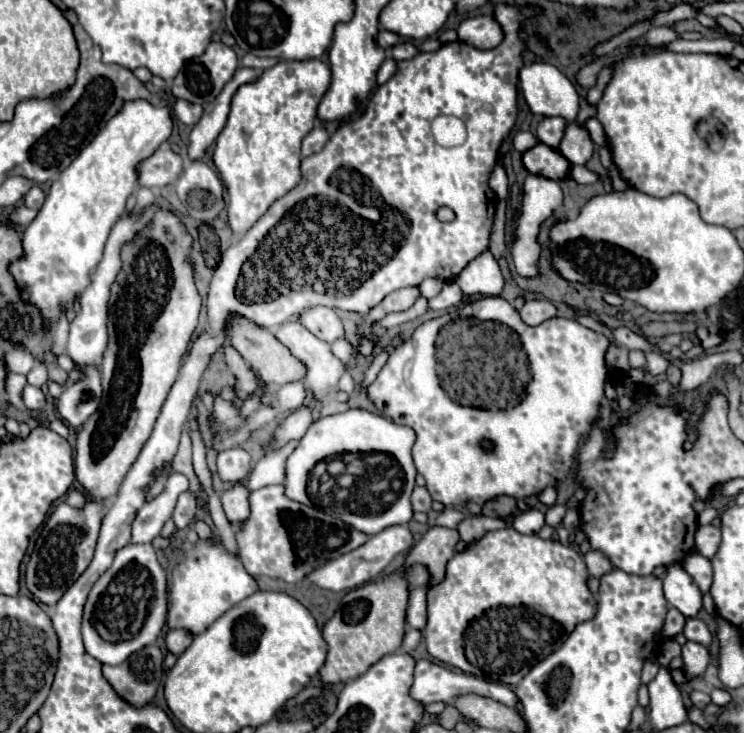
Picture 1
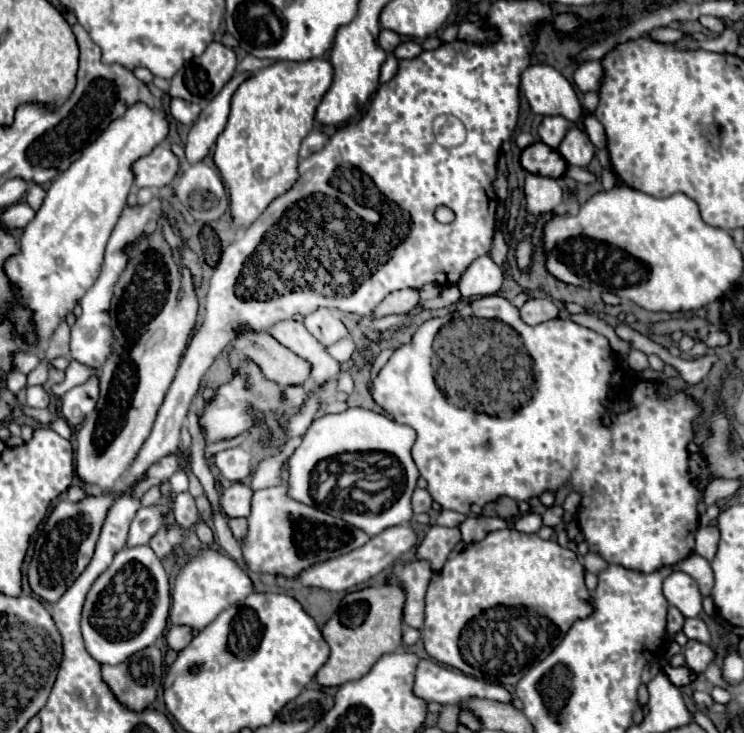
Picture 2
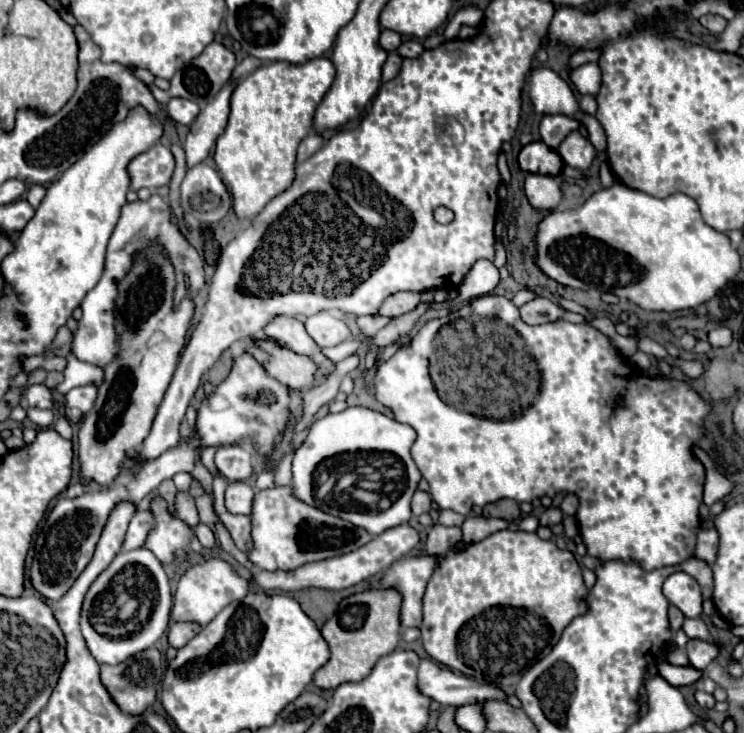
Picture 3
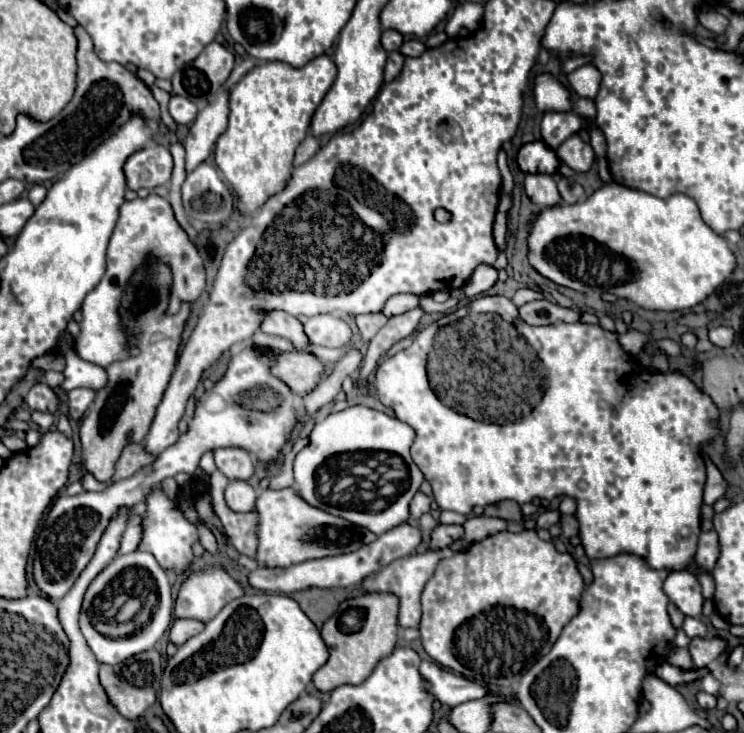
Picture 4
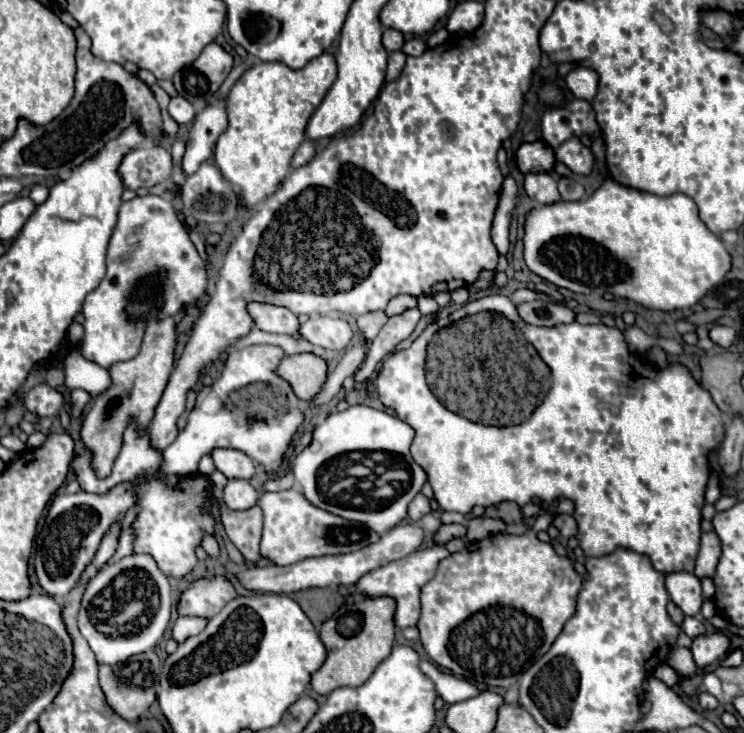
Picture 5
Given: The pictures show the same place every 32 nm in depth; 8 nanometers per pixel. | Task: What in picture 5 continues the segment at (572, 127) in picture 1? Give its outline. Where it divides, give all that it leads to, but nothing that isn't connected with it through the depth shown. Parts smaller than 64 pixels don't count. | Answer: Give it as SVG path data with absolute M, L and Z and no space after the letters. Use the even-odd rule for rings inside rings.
M570 138L556 150L556 160L564 162L576 174L590 174L594 166L594 154L590 146L584 146L580 138Z

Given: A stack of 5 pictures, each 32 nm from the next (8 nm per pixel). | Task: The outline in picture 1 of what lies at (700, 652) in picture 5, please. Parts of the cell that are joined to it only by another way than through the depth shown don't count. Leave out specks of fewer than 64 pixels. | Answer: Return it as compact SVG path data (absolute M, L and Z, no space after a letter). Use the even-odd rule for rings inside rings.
M686 642L682 646L682 660L684 660L682 672L684 672L686 680L694 680L704 674L706 666L710 662L710 652L708 652L708 648L704 648L696 642Z

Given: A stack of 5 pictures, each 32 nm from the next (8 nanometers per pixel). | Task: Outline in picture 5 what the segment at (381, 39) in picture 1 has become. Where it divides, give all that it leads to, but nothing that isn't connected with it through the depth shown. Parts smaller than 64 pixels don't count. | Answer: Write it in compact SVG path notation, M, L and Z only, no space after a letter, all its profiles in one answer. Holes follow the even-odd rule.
M384 30L382 34L382 44L388 52L394 52L394 50L400 50L402 44L404 44L404 38L398 30Z

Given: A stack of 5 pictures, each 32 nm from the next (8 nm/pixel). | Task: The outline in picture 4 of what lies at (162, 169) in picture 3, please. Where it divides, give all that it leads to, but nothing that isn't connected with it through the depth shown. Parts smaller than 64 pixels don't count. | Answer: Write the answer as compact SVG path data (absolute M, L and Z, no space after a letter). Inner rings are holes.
M150 144L144 150L132 154L124 164L124 172L128 178L128 188L156 188L170 180L172 176L172 154L162 144Z

